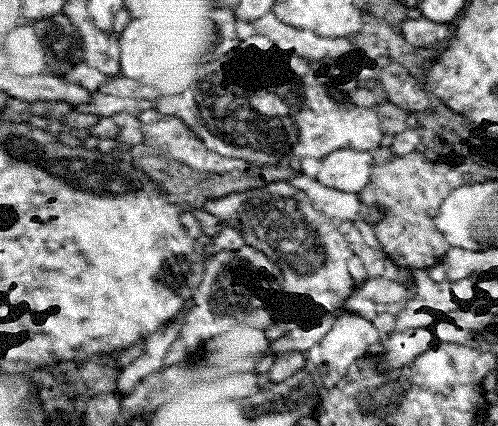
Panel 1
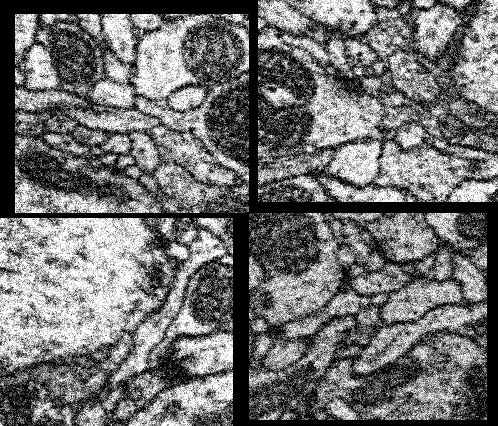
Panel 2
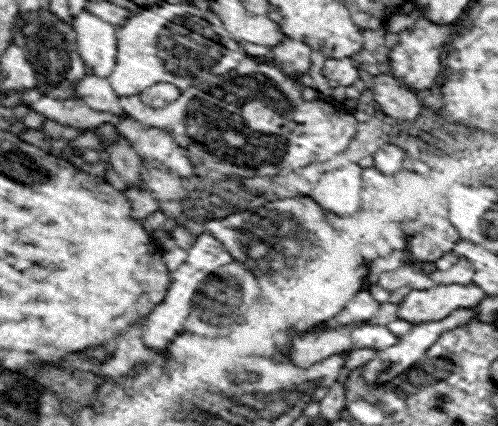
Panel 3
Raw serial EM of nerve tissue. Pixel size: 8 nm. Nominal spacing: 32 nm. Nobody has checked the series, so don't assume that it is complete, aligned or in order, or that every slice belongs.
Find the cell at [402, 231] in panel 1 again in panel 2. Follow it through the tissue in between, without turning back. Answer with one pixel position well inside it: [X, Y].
[431, 174]

